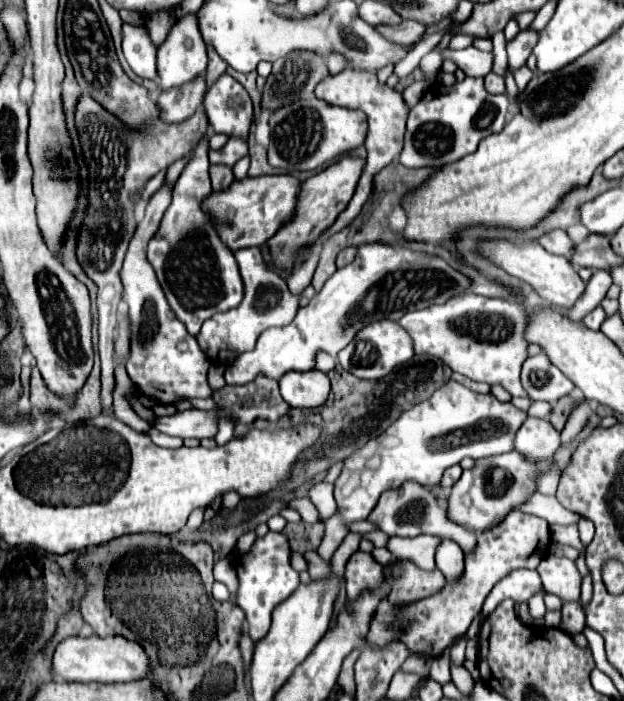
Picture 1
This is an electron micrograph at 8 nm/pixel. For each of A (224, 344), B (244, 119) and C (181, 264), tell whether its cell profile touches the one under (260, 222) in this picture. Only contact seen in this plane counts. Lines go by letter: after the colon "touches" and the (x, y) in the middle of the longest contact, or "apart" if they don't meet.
A: touches (246, 247)
B: apart
C: touches (222, 237)

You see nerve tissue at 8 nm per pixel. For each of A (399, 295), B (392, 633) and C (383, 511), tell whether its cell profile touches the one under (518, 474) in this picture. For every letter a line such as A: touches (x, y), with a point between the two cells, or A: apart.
A: apart
B: touches (486, 529)
C: touches (458, 523)

